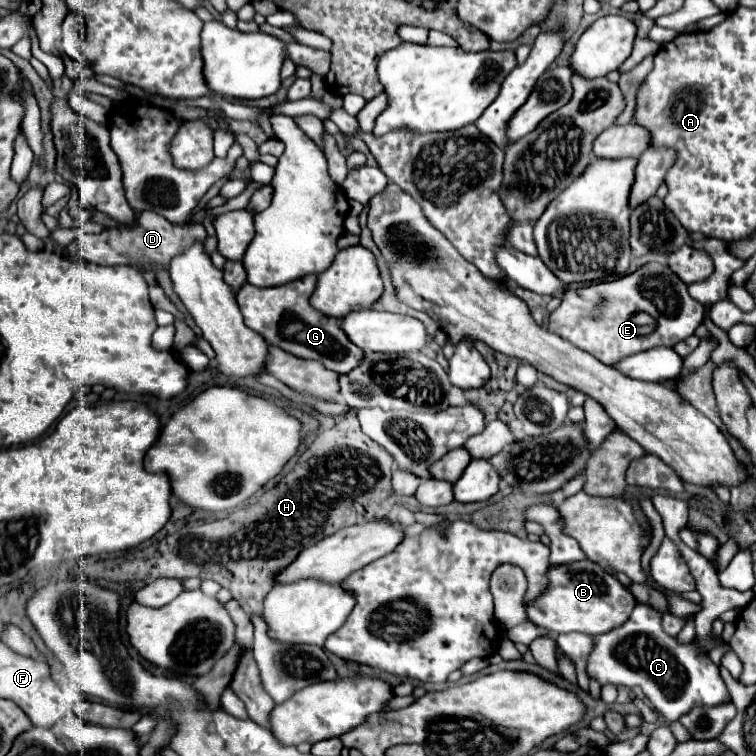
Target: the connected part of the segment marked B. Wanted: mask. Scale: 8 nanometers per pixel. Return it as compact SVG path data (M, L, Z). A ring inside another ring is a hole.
M590 560L572 564L560 564L548 568L548 590L540 598L526 606L526 614L536 626L544 626L552 634L582 632L590 636L606 634L608 630L622 626L636 606L634 596L612 574Z

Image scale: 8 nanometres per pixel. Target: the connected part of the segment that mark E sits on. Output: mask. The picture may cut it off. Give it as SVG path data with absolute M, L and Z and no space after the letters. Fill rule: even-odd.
M648 262L632 274L606 282L602 298L614 310L586 310L586 286L568 290L562 304L550 314L548 330L594 354L604 364L614 364L628 354L654 346L674 346L692 336L704 316L700 302L688 294L688 284L680 282L680 278L660 262Z

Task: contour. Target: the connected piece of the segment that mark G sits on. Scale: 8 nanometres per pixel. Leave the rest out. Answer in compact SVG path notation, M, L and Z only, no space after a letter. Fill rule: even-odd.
M310 274L274 288L256 288L252 284L244 284L238 292L240 312L244 316L244 324L262 334L270 346L282 348L284 352L290 352L298 358L318 360L326 368L346 374L358 366L358 362L364 358L364 350L348 342L348 336L344 336L344 330L340 330L340 322L336 318L324 316L310 306L308 298L316 288L316 278L316 274Z

